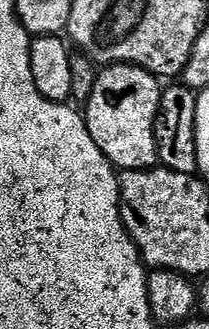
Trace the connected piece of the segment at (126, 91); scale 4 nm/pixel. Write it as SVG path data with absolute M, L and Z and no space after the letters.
M110 64L98 71L97 81L91 90L91 98L83 108L85 125L91 138L95 138L95 146L99 146L99 150L103 150L105 157L118 169L158 167L157 140L153 136L153 131L161 109L162 91L162 81L146 68L137 68L133 64Z

